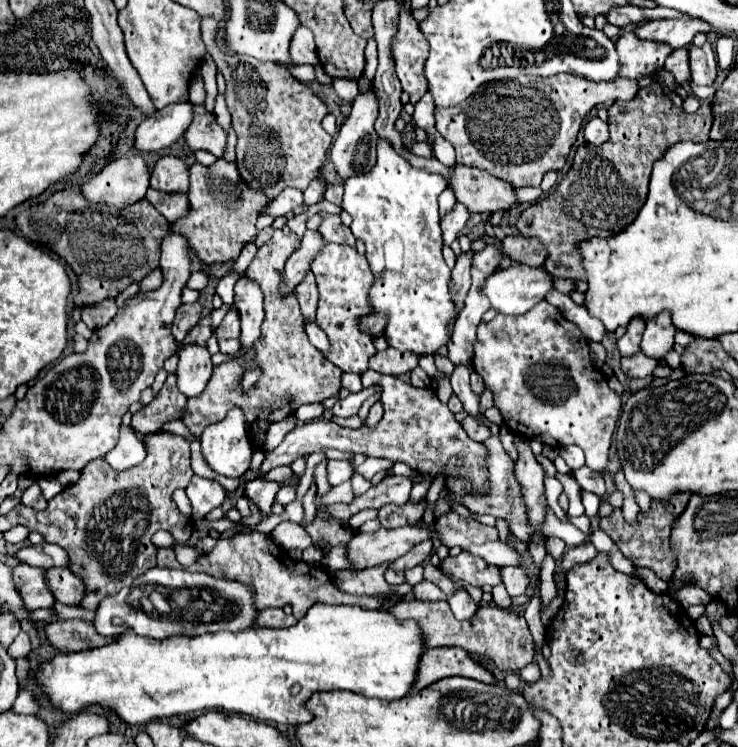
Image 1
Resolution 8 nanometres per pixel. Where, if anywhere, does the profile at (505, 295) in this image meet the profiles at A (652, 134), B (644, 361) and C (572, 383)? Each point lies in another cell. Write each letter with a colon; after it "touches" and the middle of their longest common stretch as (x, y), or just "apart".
A: touches (548, 271)
B: apart
C: touches (522, 313)

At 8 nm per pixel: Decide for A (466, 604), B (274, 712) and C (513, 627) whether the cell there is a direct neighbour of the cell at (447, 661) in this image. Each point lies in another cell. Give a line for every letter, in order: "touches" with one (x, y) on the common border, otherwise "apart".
A: apart
B: touches (417, 670)
C: touches (451, 645)

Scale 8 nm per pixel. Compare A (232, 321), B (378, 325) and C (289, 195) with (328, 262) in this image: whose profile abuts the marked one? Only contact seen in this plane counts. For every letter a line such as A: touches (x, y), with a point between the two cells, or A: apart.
A: apart
B: touches (362, 328)
C: apart

